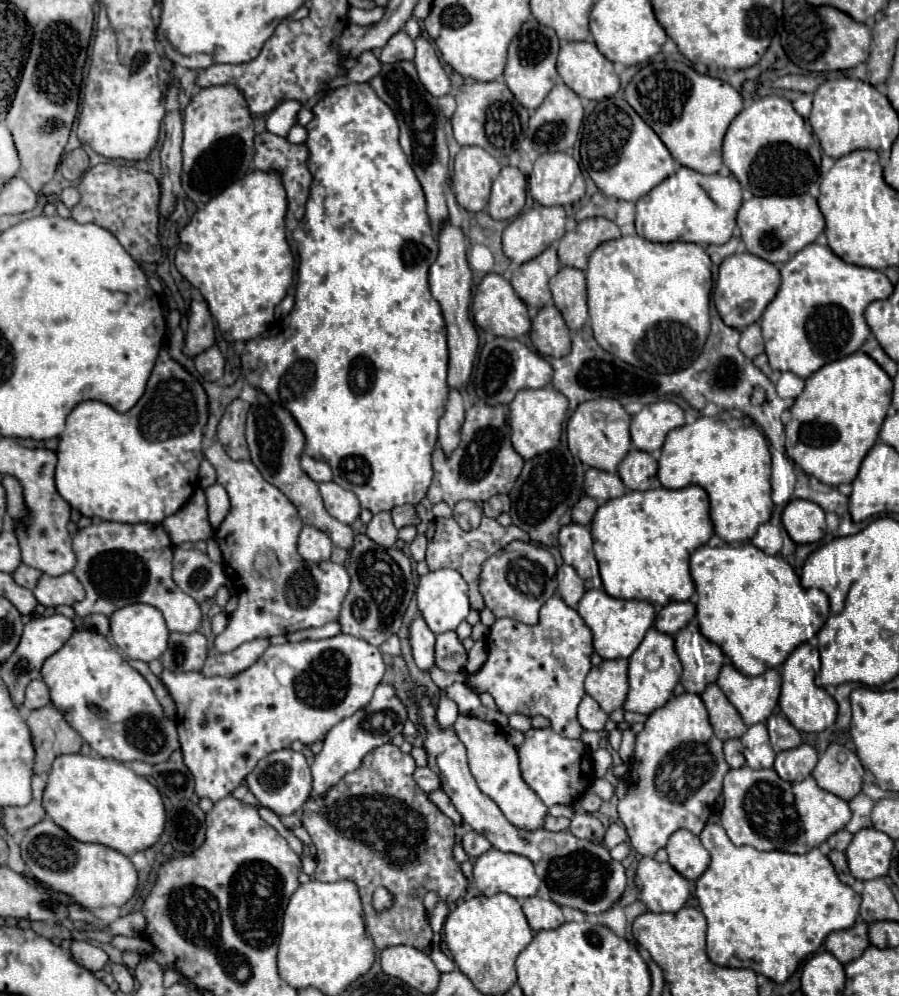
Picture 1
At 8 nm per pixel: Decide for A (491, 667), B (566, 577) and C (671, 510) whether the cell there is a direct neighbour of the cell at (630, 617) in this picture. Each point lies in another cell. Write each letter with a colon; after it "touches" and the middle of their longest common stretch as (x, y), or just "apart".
A: touches (588, 627)
B: touches (579, 599)
C: touches (630, 599)

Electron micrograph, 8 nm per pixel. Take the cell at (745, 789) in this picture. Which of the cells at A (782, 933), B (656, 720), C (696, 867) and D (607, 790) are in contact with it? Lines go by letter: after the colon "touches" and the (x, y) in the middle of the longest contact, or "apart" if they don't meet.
A: touches (757, 848)
B: touches (723, 779)
C: apart
D: apart

